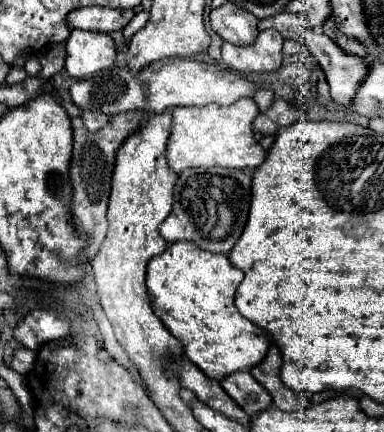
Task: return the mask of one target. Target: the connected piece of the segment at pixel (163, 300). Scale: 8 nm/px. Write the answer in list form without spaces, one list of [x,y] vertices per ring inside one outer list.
[[[173,242],[167,250],[155,258],[151,258],[147,266],[147,288],[153,298],[153,308],[157,316],[161,316],[163,324],[171,330],[171,334],[183,344],[185,356],[199,366],[209,378],[223,380],[227,374],[239,370],[251,370],[259,364],[269,350],[271,336],[251,320],[239,314],[235,308],[235,292],[243,280],[243,272],[231,266],[225,254],[213,254],[201,250],[193,242]]]

